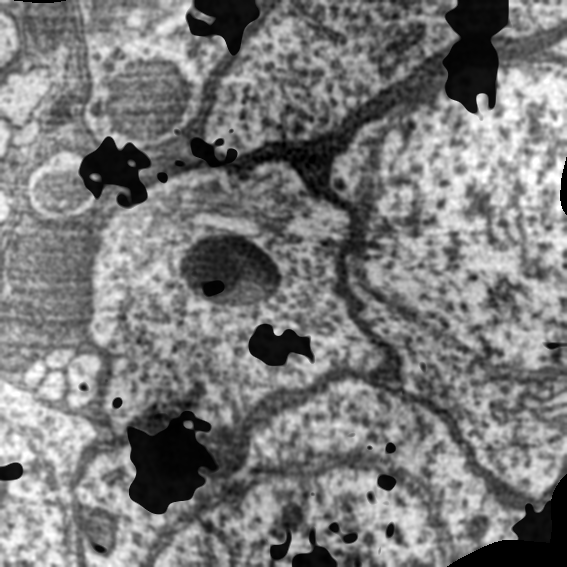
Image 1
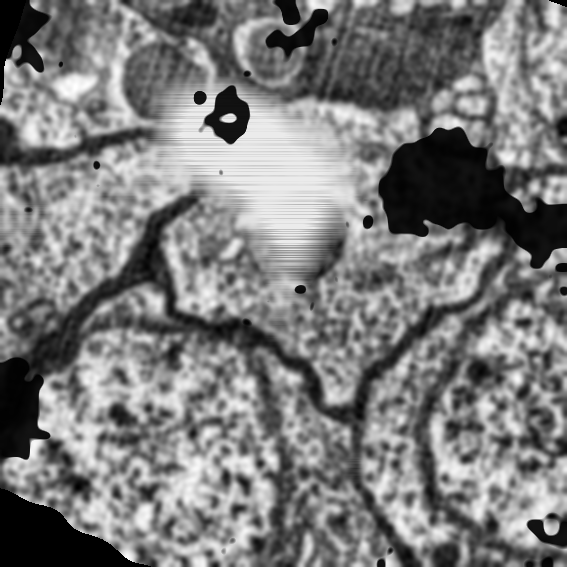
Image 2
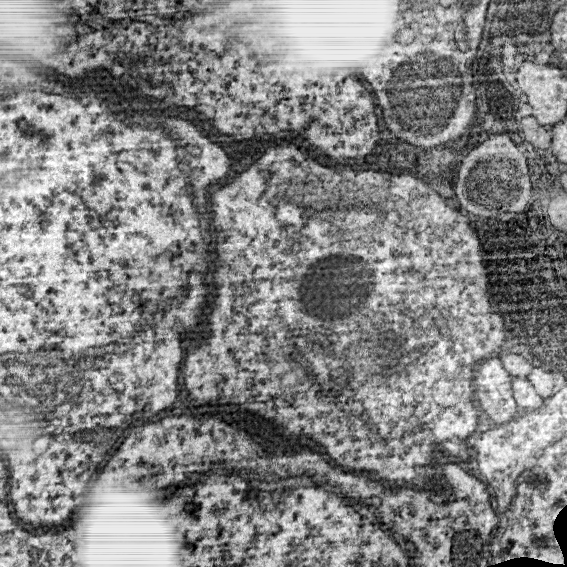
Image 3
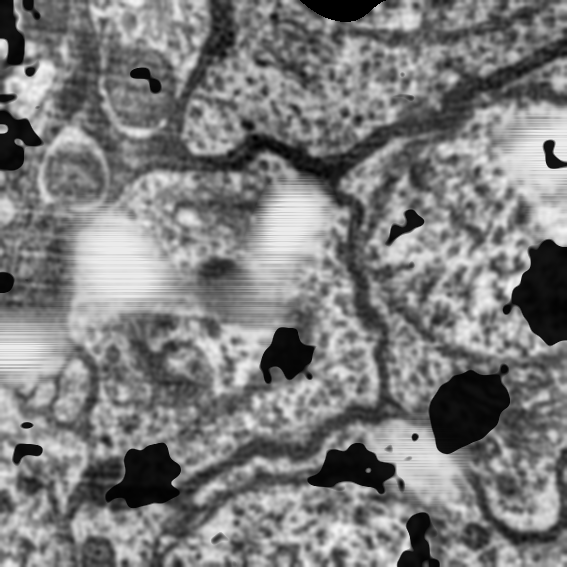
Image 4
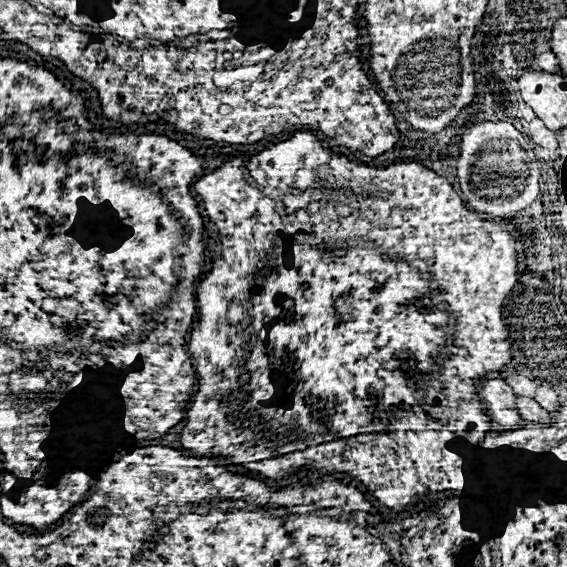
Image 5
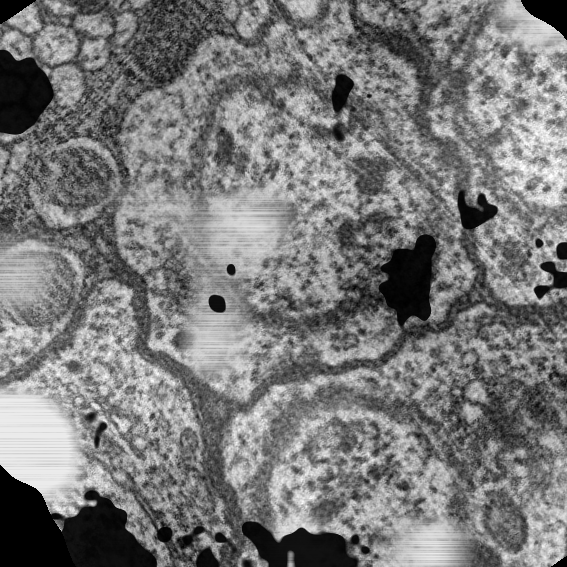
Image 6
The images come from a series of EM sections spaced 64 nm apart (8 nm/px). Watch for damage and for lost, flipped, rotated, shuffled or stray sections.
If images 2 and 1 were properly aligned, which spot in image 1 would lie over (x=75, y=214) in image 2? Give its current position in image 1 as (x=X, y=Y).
(x=297, y=61)

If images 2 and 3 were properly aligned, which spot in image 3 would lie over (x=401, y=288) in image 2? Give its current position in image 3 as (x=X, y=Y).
(x=323, y=394)

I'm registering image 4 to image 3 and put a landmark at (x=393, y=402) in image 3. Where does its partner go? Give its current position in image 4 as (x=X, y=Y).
(x=171, y=397)

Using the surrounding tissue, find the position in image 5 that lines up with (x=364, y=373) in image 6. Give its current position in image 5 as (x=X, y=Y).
(x=181, y=318)

